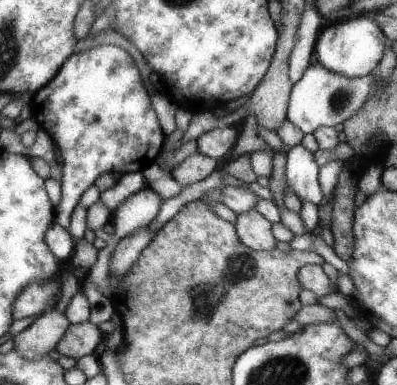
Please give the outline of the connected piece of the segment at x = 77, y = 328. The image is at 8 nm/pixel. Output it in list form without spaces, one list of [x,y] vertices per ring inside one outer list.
[[[85,321],[70,324],[56,348],[61,356],[65,355],[79,360],[85,355],[92,354],[102,339],[104,339],[104,334],[101,329],[91,322]]]

